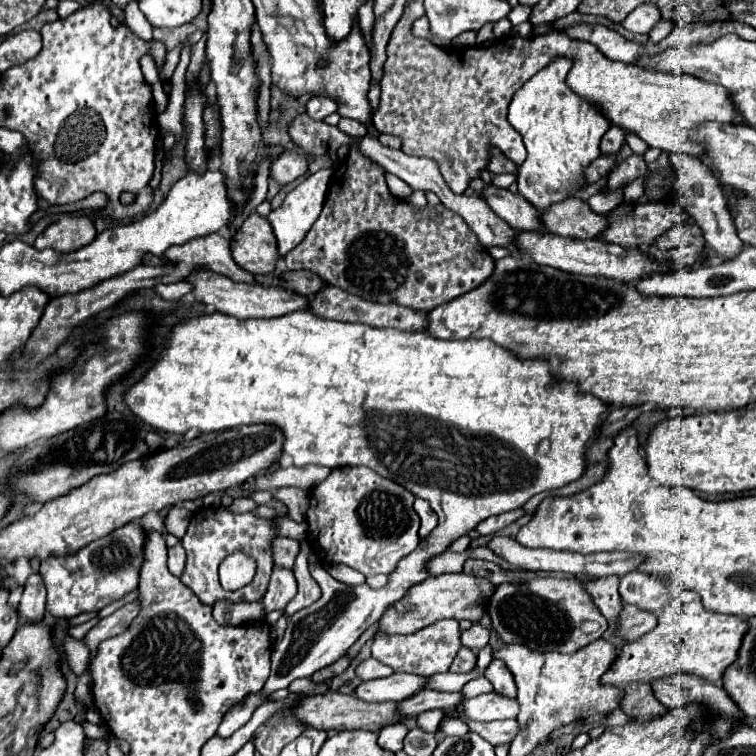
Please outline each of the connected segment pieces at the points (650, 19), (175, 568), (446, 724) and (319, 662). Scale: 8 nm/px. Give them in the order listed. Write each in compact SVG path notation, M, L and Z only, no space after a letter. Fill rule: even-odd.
M646 3L646 5L642 5L642 7L636 7L636 9L628 15L628 19L624 19L622 27L628 29L628 31L632 31L632 33L640 33L640 35L642 35L642 33L650 33L652 27L654 27L658 21L660 21L658 9L656 9L652 3Z
M179 542L175 546L168 548L167 566L174 576L180 577L186 564L186 553Z
M446 717L442 719L442 723L438 727L438 735L440 737L446 737L446 735L458 735L458 737L462 737L468 731L469 727L466 727L466 723L462 723L458 719L446 719Z
M296 311L296 313L288 313L284 317L276 317L276 319L232 319L230 315L222 315L222 313L214 313L214 315L202 315L190 321L184 321L180 325L176 325L168 337L168 349L160 355L160 359L156 361L156 365L144 375L144 379L140 383L136 383L128 393L126 393L126 405L132 409L134 415L138 415L144 423L152 425L154 429L160 431L170 431L170 433L186 433L190 427L198 427L202 433L210 433L210 431L224 431L224 429L232 429L238 425L254 425L254 423L272 423L276 427L280 427L286 433L286 441L284 441L284 451L294 459L296 467L304 467L304 465L324 465L324 467L342 467L342 465L366 465L372 471L376 471L378 475L392 479L396 483L400 483L402 487L406 487L408 491L412 491L416 497L426 499L430 503L430 507L436 511L438 515L438 525L436 529L426 535L420 545L406 555L398 567L388 575L388 583L380 589L372 589L368 585L356 585L356 587L348 587L340 581L336 581L322 565L314 565L310 569L312 577L316 579L316 583L322 589L320 599L310 605L300 609L298 613L294 613L292 617L288 617L288 627L284 633L284 639L274 645L272 649L272 673L266 681L266 685L262 687L262 691L258 695L250 695L250 699L246 699L246 703L242 703L242 707L232 707L224 721L218 727L218 735L220 737L230 737L234 731L238 731L254 713L254 709L264 703L268 699L268 695L276 689L284 689L290 685L292 679L298 677L312 677L312 673L332 665L334 661L338 661L340 657L346 655L346 651L358 641L358 637L370 627L374 625L384 611L394 605L396 601L400 601L402 597L406 597L406 591L422 581L428 579L428 571L426 571L426 563L444 553L454 539L468 535L470 531L476 529L476 525L492 515L500 515L512 509L522 507L530 497L534 497L536 493L542 491L552 491L558 487L564 487L576 479L582 477L582 473L586 471L586 445L596 437L596 431L602 423L602 415L610 411L610 405L606 405L604 401L600 401L594 395L582 393L580 387L576 383L566 382L560 383L556 381L556 377L550 373L550 365L546 363L546 359L520 359L518 355L510 353L508 349L492 343L490 339L464 339L464 341L442 341L442 339L434 339L430 333L426 331L416 331L416 333L408 333L408 331L400 331L400 329L376 329L370 325L362 325L362 323L342 323L342 321L326 321L318 315L312 315L310 311ZM542 441L548 441L548 451L542 453L540 445Z

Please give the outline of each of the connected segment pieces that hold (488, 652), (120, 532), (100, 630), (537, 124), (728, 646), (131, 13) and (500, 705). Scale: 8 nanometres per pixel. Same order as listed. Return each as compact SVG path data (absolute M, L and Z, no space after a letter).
M489 644L479 650L476 664L479 671L484 671L490 664L490 661L492 660L492 651L493 649Z
M140 523L118 527L110 535L92 541L72 555L52 555L40 565L48 589L46 611L56 619L72 619L84 611L98 611L108 603L138 589L138 567L142 565L144 529Z
M134 601L134 603L120 607L112 615L100 619L100 623L96 627L92 627L90 633L84 637L84 643L90 649L96 649L98 643L102 643L104 639L110 639L118 633L124 633L128 629L128 625L132 623L132 619L138 615L138 611L140 611L140 601Z
M556 57L550 65L540 69L530 81L526 81L518 93L514 93L514 99L508 111L508 121L522 135L524 147L528 151L526 161L518 169L518 179L516 179L518 193L526 197L538 211L546 211L550 205L560 203L578 191L574 183L578 183L578 175L582 173L582 167L586 167L586 163L592 163L600 155L600 147L598 147L600 139L612 125L604 117L604 113L598 111L598 107L578 97L566 85L566 75L570 67L572 67L572 61L568 57Z
M686 589L678 593L666 607L662 607L658 613L658 625L650 633L622 647L620 657L614 661L602 681L624 689L634 681L652 683L658 677L676 675L682 671L704 677L708 681L718 681L724 671L738 659L738 649L748 627L748 621L742 617L704 609L700 595Z
M131 1L125 9L125 22L128 28L144 41L150 41L153 38L153 27L146 20L138 7L137 1Z
M486 693L464 701L462 709L474 721L504 721L518 717L518 701L498 693Z

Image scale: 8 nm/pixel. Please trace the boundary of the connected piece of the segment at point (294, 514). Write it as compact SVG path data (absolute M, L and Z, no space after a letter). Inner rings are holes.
M280 487L272 495L274 495L274 499L282 501L288 507L290 519L294 519L298 523L304 521L304 515L306 515L308 503L310 503L308 493L304 489L298 489L298 487Z

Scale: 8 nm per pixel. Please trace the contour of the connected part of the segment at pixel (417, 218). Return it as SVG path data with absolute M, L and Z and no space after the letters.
M352 143L346 161L334 171L330 191L318 221L308 231L306 239L292 249L284 261L288 271L308 269L318 273L326 283L350 291L358 297L378 303L400 303L420 311L432 311L434 307L448 303L484 283L494 271L494 259L488 249L478 243L478 237L464 219L444 205L436 207L414 207L404 199L394 197L386 185L386 171L364 157Z

